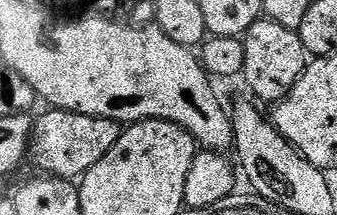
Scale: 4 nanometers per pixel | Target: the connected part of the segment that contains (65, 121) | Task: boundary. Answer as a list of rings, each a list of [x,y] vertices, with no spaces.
[[[57,108],[46,112],[34,122],[33,133],[30,136],[29,157],[43,170],[40,172],[54,178],[78,180],[91,169],[92,165],[95,165],[96,161],[106,155],[123,130],[119,123],[109,118],[95,118]]]

